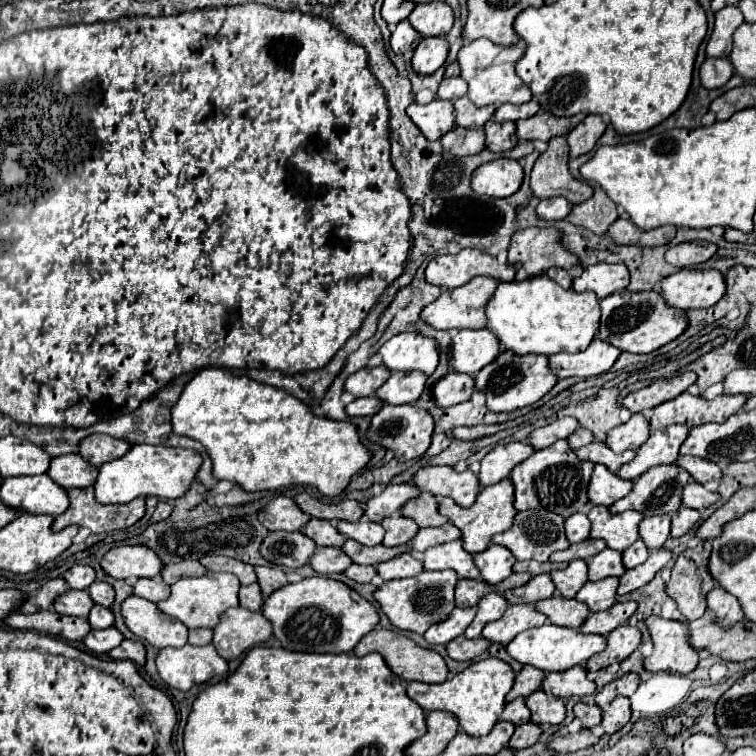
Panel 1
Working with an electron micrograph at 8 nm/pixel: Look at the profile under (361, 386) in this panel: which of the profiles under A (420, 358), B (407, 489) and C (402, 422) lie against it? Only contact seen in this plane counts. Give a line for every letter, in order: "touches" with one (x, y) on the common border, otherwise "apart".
A: touches (387, 367)
B: apart
C: apart

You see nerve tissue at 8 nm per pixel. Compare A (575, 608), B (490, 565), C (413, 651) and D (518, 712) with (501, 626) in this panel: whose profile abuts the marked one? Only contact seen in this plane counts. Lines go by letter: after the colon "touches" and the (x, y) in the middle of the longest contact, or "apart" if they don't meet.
A: touches (540, 612)
B: apart
C: apart
D: apart

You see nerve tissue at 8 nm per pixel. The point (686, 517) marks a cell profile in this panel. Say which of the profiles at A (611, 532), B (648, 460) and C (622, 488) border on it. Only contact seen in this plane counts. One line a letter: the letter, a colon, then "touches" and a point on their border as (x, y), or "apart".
A: apart
B: apart
C: apart

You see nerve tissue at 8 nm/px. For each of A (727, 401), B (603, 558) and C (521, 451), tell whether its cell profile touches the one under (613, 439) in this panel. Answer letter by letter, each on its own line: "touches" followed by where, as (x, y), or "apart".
A: touches (648, 422)
B: apart
C: apart

